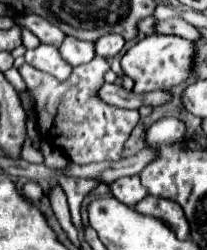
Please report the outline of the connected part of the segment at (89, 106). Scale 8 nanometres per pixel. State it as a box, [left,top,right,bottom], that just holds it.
[18,58,138,164]

